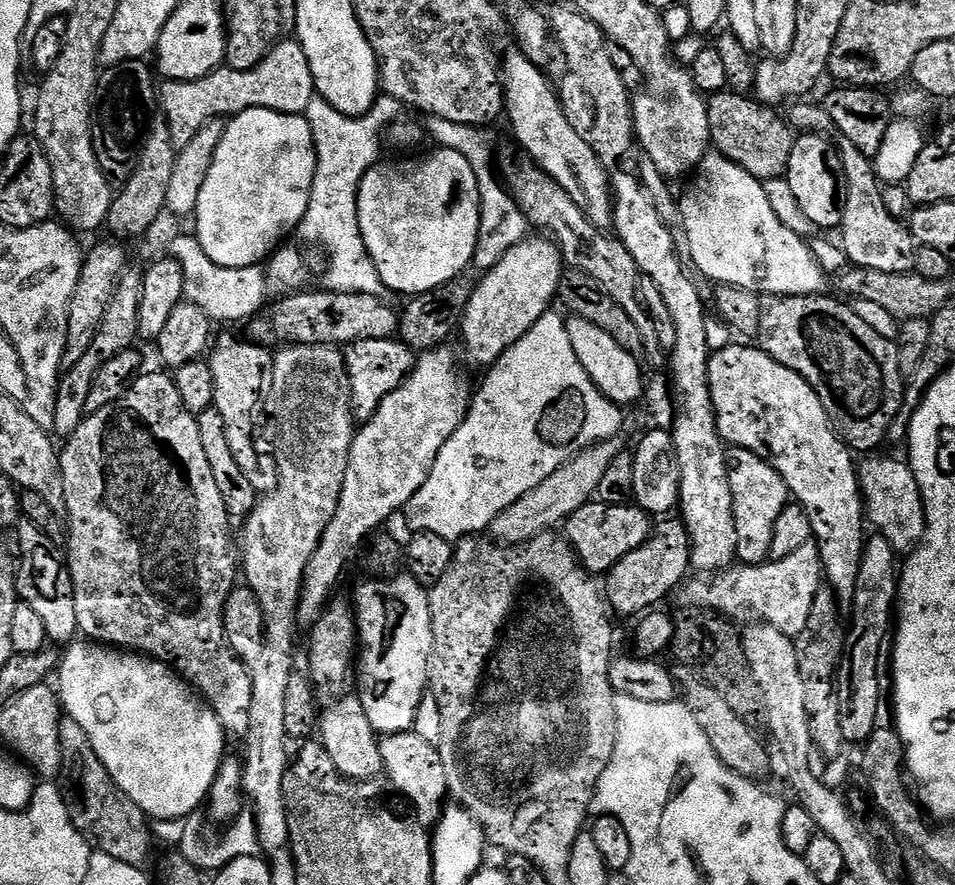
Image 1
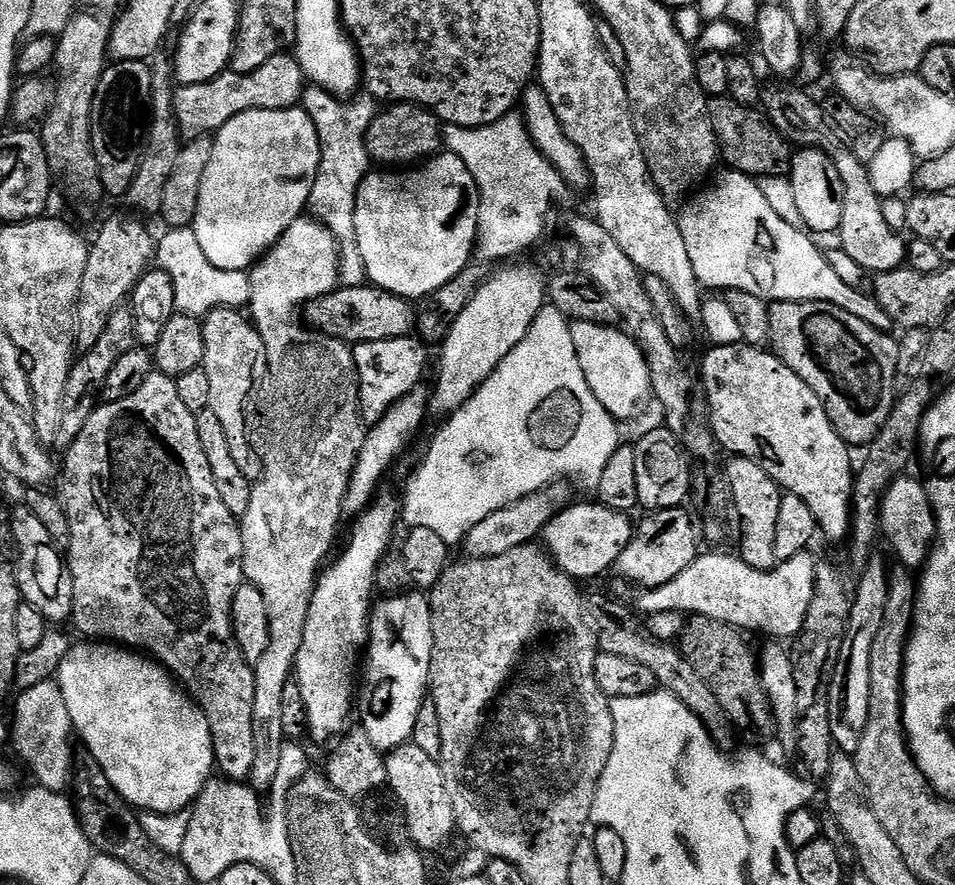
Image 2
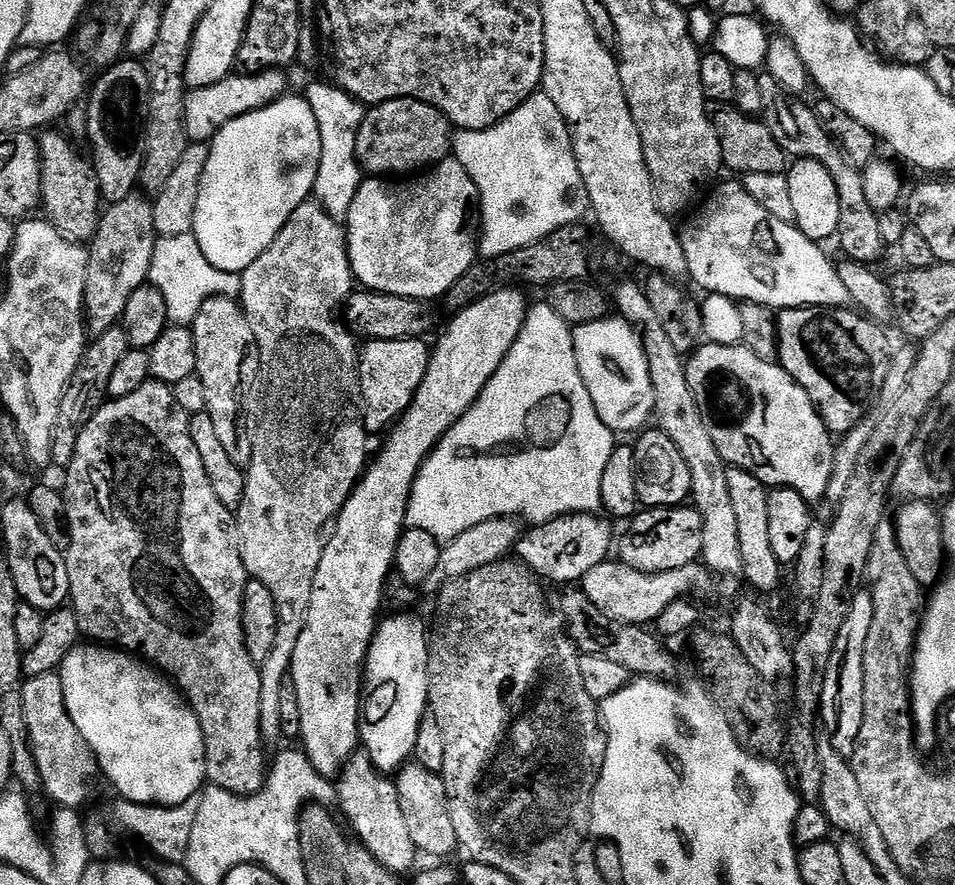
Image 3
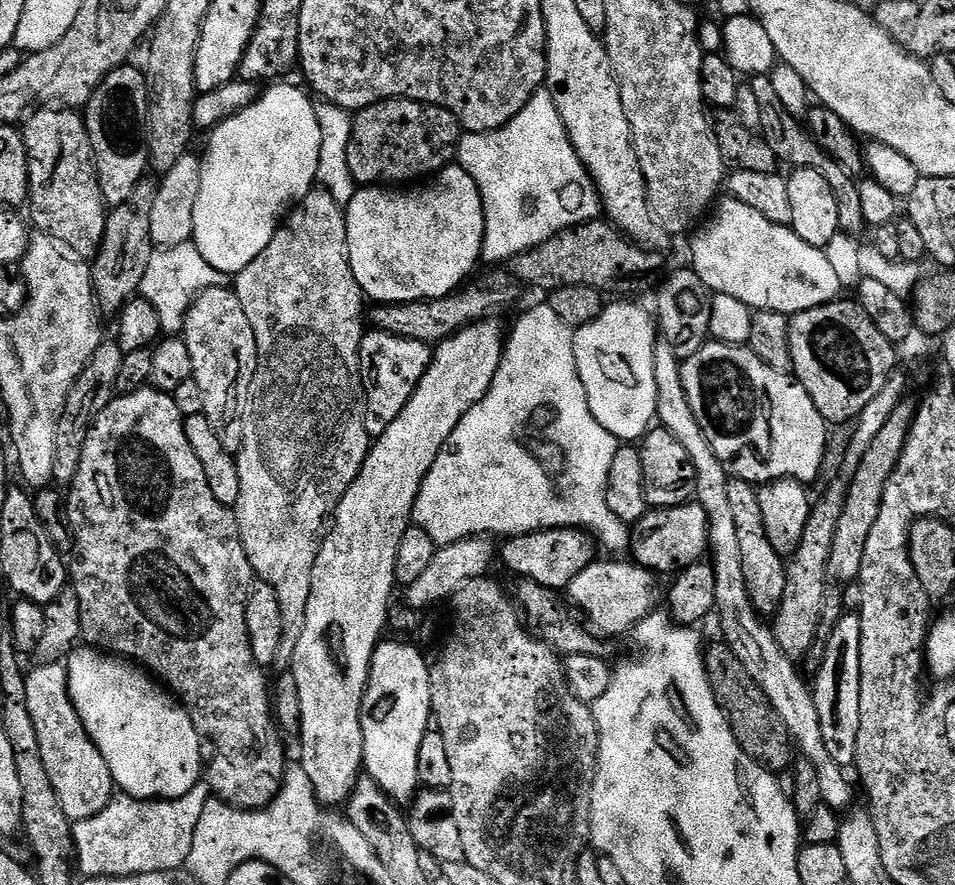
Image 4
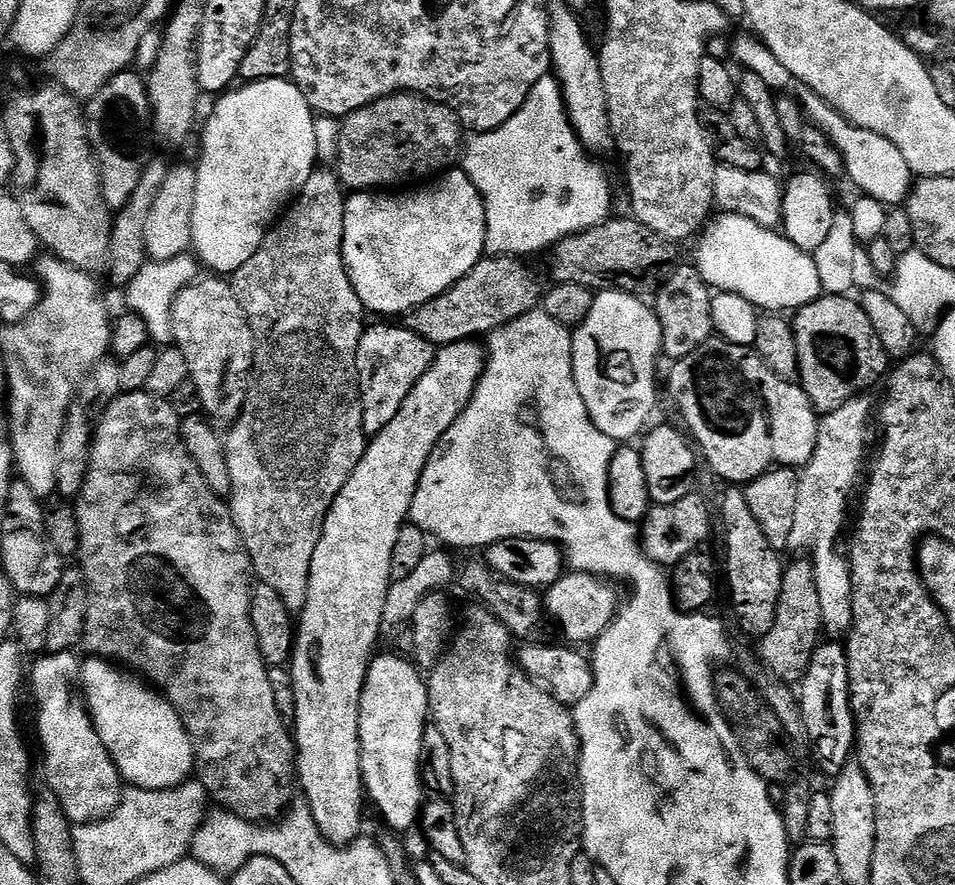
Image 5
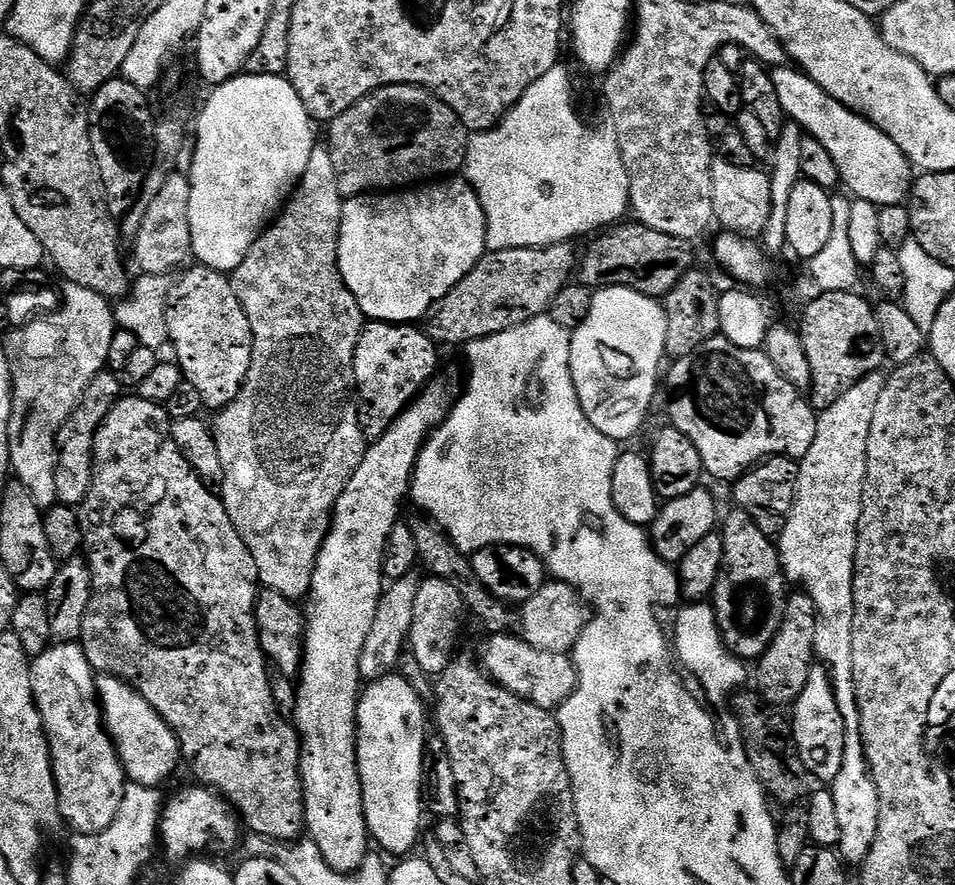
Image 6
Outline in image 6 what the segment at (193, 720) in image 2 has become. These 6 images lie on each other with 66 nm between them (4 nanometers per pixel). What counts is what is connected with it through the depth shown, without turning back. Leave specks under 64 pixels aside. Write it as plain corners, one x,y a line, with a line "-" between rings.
97,675
96,694
108,735
116,745
116,752
124,764
125,777
133,784
160,788
172,776
176,763
181,763
180,743
170,726
130,685
113,676

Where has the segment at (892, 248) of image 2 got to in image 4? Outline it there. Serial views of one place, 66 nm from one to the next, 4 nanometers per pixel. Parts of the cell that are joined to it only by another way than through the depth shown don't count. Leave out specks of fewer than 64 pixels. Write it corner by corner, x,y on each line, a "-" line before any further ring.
771,75
751,77
750,83
754,95
758,97
758,106
762,106
762,122
764,123
762,135
765,142
770,146
770,150
774,150
777,161
784,163
785,160
786,163
792,164
793,169
813,168
818,170
818,174
822,174
822,178
826,178
826,182
830,182
830,190
834,190
834,198
838,202
840,232
857,234
856,232
865,231
862,198
853,173
842,170
842,166
838,166
838,162
834,162
834,158
830,158
830,154
826,154
820,149
818,142
814,142
814,138
808,132
807,127
801,121
795,120
784,109
782,102
778,102
778,94
774,94

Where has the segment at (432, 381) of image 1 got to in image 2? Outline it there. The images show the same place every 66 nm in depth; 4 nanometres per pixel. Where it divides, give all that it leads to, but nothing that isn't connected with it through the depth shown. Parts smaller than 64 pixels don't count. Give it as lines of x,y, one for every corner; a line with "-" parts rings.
417,390
408,396
404,396
382,418
382,422
371,425
367,429
364,445
360,451
360,457
356,463
356,469
352,475
352,481
348,487
348,493
344,499
344,516
355,518
372,503
377,495
380,483
384,475
396,464
396,459
408,448
408,443
416,436
416,431
424,424
424,408
429,407
430,396
427,391

